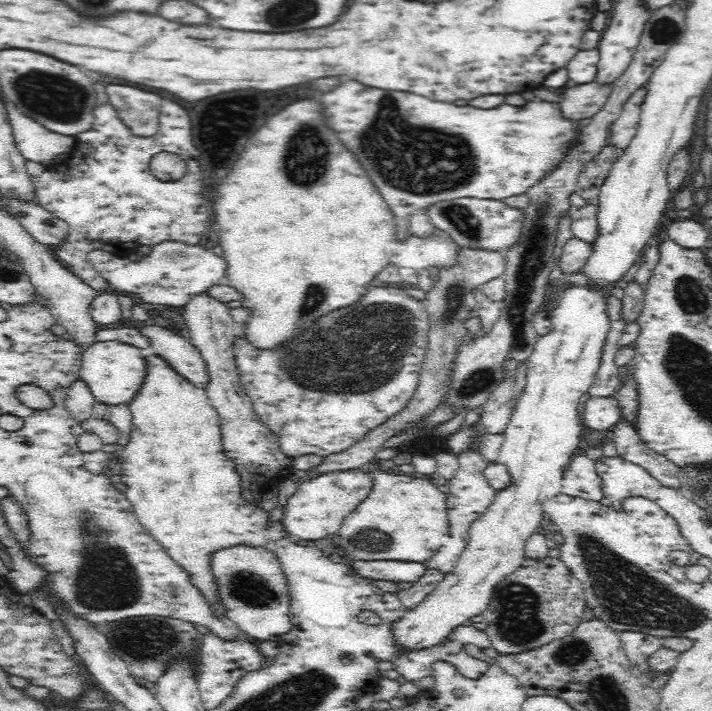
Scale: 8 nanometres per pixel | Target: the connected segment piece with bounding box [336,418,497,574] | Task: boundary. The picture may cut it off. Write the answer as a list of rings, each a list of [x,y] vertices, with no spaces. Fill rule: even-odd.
[[[480,418],[474,420],[469,426],[467,445],[457,453],[453,452],[458,460],[458,468],[456,468],[454,476],[447,480],[448,494],[442,493],[427,476],[380,470],[371,473],[372,482],[369,484],[368,492],[344,516],[340,525],[336,538],[340,538],[340,544],[344,546],[344,550],[354,552],[356,559],[420,562],[426,569],[435,568],[444,574],[449,573],[456,564],[458,556],[468,544],[470,523],[486,512],[488,505],[494,500],[497,493],[497,490],[489,485],[484,474],[484,470],[490,462],[482,456],[480,444],[484,442],[486,433]]]

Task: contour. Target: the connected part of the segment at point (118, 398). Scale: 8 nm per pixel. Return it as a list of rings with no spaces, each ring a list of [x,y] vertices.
[[[117,340],[92,341],[80,353],[77,382],[82,383],[93,400],[104,404],[126,402],[138,388],[143,375],[142,350]]]

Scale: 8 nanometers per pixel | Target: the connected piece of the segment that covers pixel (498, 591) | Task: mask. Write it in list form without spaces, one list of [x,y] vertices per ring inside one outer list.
[[[554,553],[548,557],[544,557],[537,560],[524,559],[519,567],[516,568],[512,574],[506,575],[494,588],[492,591],[492,596],[488,604],[488,608],[481,614],[484,618],[484,633],[488,636],[488,639],[491,641],[491,651],[494,654],[500,655],[518,655],[524,652],[529,652],[544,646],[544,644],[549,644],[552,640],[558,640],[565,638],[569,633],[572,633],[572,630],[576,628],[577,624],[580,624],[580,620],[584,620],[583,609],[586,606],[585,598],[582,592],[582,587],[580,581],[577,578],[572,576],[572,573],[568,570],[568,567],[558,558]]]

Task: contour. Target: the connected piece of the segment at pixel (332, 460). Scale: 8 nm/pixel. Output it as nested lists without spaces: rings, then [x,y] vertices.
[[[457,245],[451,263],[442,265],[442,268],[436,270],[438,275],[435,277],[435,285],[424,294],[423,302],[427,312],[426,349],[424,364],[421,366],[420,376],[412,396],[409,396],[409,399],[394,414],[372,427],[368,434],[364,434],[346,450],[323,457],[322,463],[315,468],[316,472],[350,471],[364,464],[370,465],[376,460],[375,454],[383,448],[386,440],[399,434],[403,429],[419,423],[438,406],[440,395],[449,379],[449,366],[455,344],[469,339],[468,331],[460,320],[470,316],[470,310],[475,303],[475,290],[488,280],[501,277],[506,265],[504,249]]]

